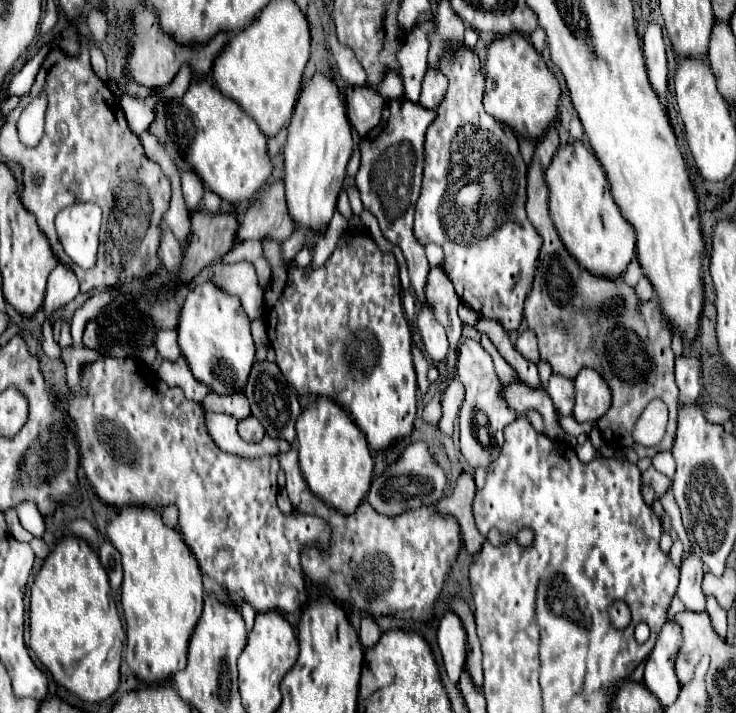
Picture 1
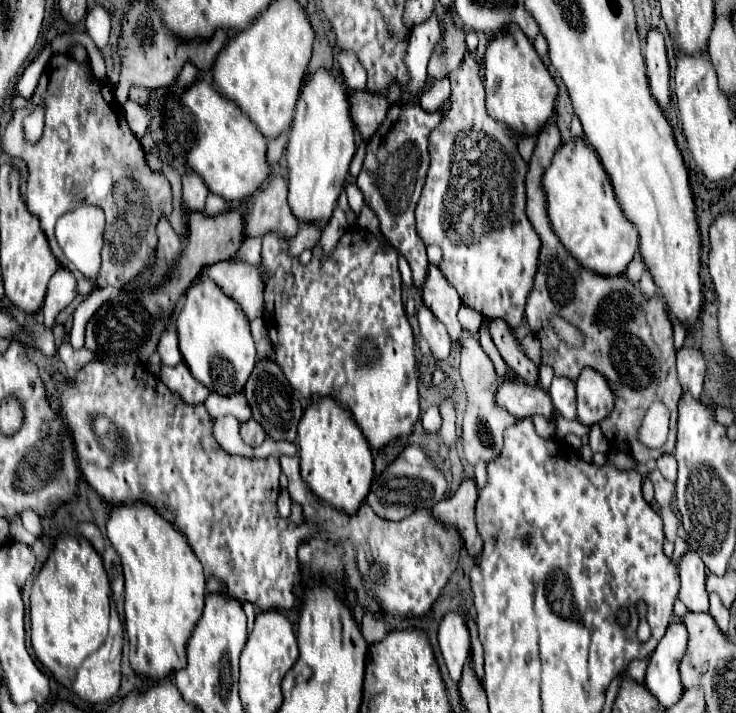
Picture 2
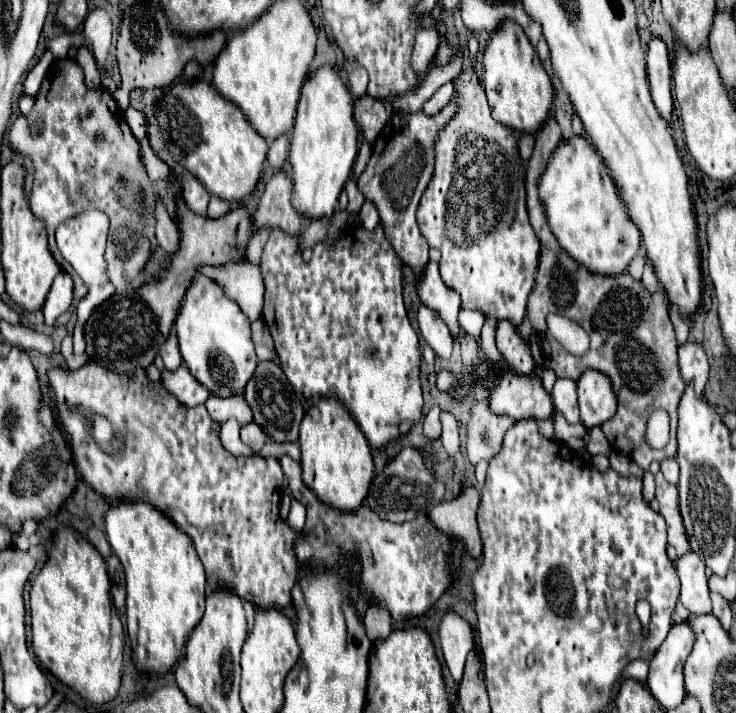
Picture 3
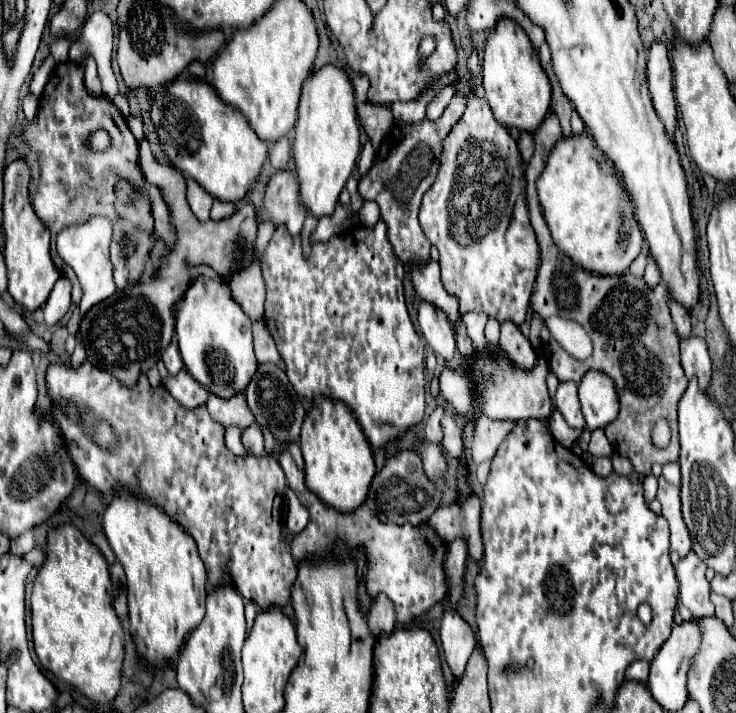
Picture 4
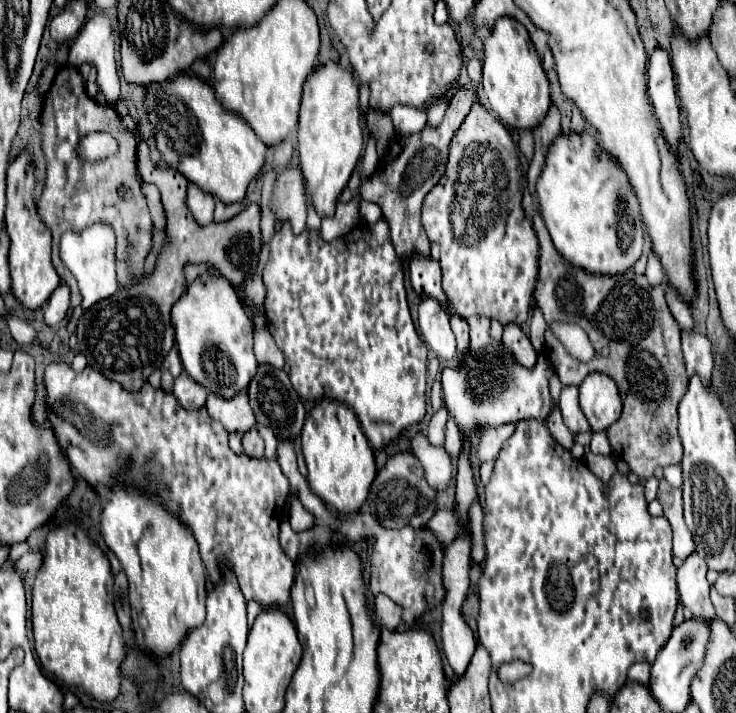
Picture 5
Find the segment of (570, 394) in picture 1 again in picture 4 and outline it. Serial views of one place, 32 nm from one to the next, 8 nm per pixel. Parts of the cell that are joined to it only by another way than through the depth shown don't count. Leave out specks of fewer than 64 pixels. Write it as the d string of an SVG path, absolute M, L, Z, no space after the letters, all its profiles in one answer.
M562 382L558 386L554 402L570 428L586 428L584 416L580 412L580 404L578 404L578 386L574 382Z

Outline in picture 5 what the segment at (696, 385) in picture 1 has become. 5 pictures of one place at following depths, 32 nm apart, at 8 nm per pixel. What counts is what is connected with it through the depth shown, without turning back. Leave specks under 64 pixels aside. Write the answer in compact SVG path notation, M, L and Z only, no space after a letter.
M684 330L682 334L682 352L688 376L698 374L704 384L710 384L714 356L712 356L712 342L708 336L698 334L694 330Z

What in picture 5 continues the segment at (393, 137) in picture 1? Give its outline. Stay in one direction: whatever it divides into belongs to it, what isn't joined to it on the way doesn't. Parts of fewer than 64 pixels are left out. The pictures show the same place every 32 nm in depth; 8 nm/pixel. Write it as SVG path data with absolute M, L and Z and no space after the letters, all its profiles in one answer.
M472 86L460 88L460 92L452 96L452 102L446 110L446 116L440 128L426 126L424 132L418 136L418 140L416 140L416 134L406 138L406 146L400 152L400 156L392 162L390 160L384 162L382 168L370 178L370 182L362 186L362 198L378 204L382 214L386 216L392 232L392 242L400 258L410 258L412 254L430 256L430 240L420 224L422 202L424 202L424 196L428 196L430 188L434 188L440 182L440 176L444 176L452 136L458 132L460 122L464 122L464 116L468 116L468 112L472 110L472 104L476 102L482 104L476 88Z

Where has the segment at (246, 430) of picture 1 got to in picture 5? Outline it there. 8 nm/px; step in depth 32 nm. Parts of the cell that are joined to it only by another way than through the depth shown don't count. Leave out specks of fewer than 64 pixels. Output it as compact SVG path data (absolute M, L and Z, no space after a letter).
M252 428L248 434L242 436L242 444L244 444L244 452L252 458L262 458L264 456L264 442L258 434L256 428Z

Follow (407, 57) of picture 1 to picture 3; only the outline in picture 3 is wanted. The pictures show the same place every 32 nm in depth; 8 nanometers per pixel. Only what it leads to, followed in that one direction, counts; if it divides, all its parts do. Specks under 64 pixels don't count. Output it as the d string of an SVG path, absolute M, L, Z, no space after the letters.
M420 30L414 44L414 56L412 56L412 68L418 74L418 78L424 78L430 58L434 56L438 48L438 32L436 30Z

